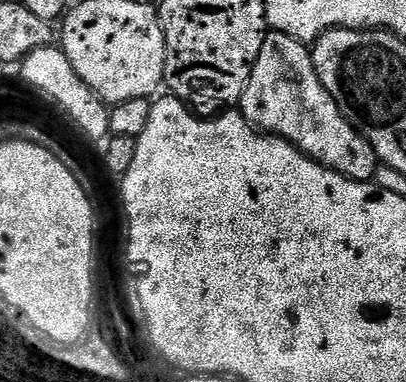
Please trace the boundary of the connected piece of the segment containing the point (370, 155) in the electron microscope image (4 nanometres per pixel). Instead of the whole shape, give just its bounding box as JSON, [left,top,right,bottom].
[238,30,378,183]

